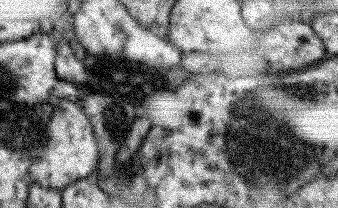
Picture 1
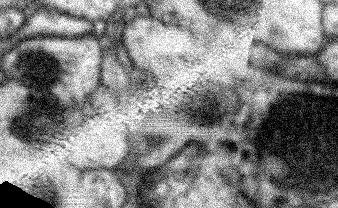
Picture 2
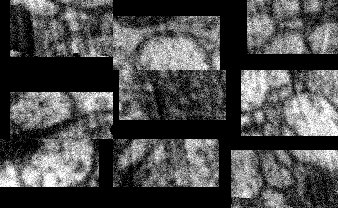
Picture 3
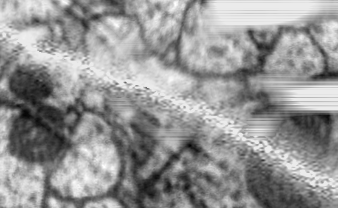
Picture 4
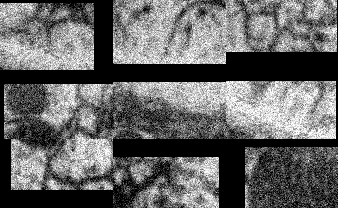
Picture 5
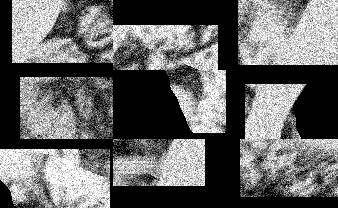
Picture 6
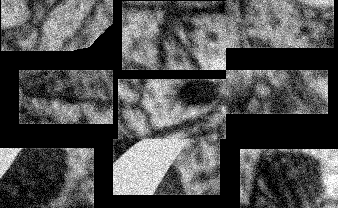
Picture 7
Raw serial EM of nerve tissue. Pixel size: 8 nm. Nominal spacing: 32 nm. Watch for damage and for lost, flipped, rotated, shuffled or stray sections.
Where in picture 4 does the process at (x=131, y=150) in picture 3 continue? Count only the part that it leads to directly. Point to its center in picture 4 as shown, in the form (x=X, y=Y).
(x=160, y=157)

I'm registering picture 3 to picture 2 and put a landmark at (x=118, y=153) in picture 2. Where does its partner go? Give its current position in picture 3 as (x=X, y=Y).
(x=85, y=162)

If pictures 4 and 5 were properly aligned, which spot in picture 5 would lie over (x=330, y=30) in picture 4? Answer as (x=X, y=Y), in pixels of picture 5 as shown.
(x=330, y=39)

